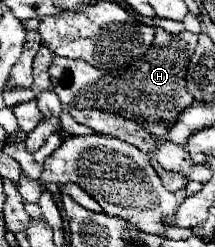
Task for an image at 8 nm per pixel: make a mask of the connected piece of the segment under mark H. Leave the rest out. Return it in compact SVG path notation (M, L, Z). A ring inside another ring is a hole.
M159 28L159 34L155 34L151 48L137 60L137 68L127 70L125 74L103 72L83 60L55 56L51 62L51 90L59 96L63 110L67 110L67 106L75 106L119 114L135 120L151 134L165 136L181 110L193 104L191 96L187 96L183 76L195 46L197 34L181 32L173 36Z

